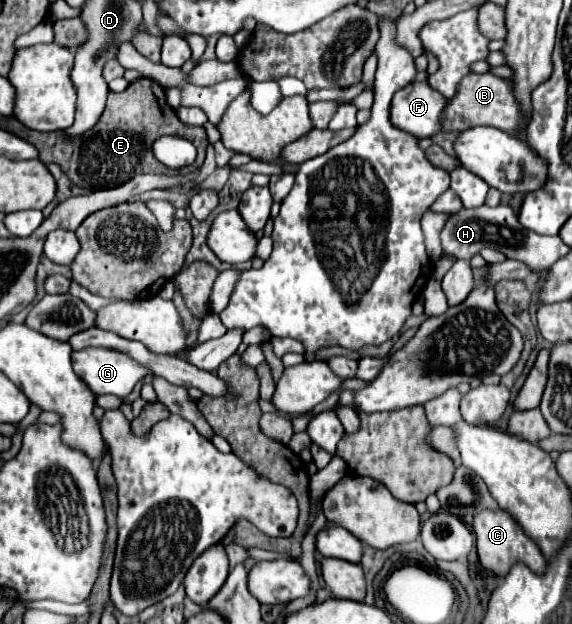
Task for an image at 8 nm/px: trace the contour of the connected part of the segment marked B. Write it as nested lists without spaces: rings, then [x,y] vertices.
[[[471,73],[459,83],[459,95],[447,103],[447,127],[443,127],[443,131],[461,133],[477,125],[497,127],[511,135],[517,135],[527,127],[527,115],[521,109],[521,103],[515,97],[515,85],[509,79],[501,79],[493,73]]]

